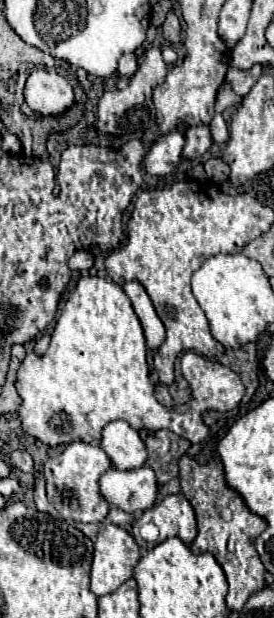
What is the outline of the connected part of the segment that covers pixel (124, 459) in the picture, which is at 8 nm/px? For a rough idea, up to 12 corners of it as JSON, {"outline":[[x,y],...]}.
{"outline":[[125,420],[103,428],[99,446],[117,470],[147,460],[143,440]]}

